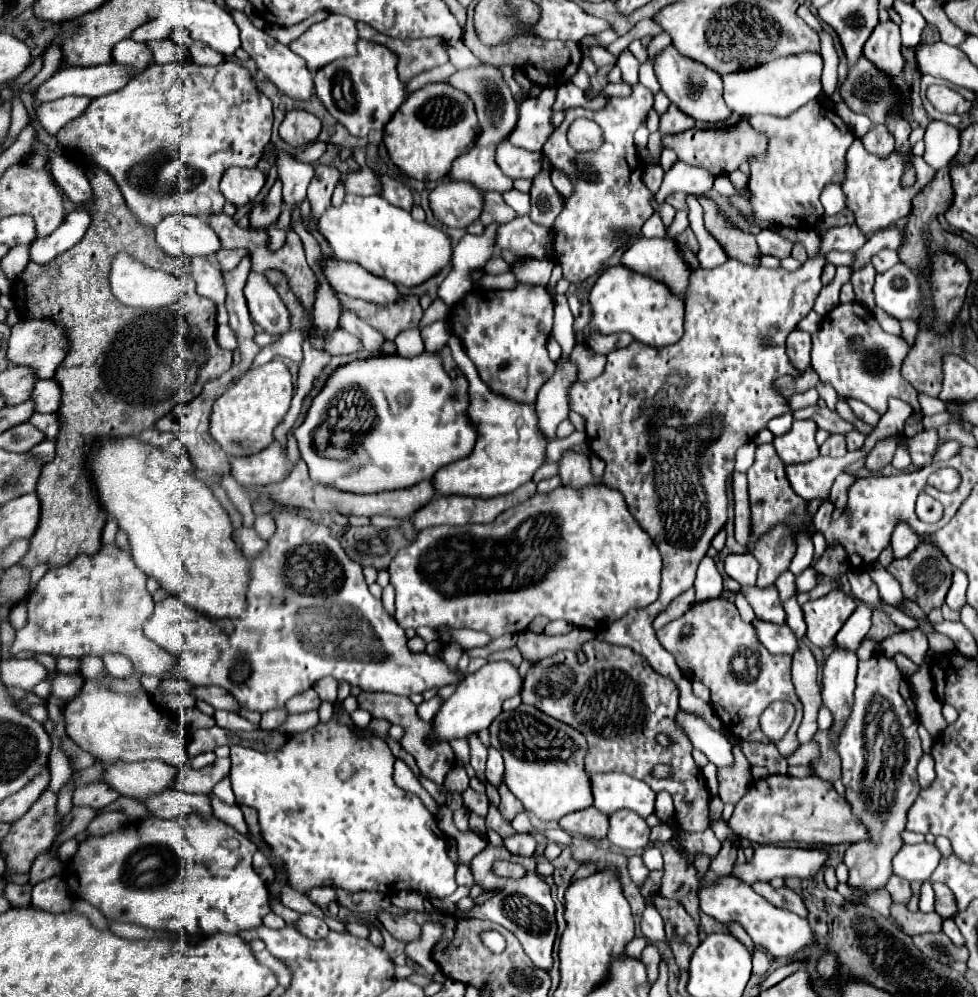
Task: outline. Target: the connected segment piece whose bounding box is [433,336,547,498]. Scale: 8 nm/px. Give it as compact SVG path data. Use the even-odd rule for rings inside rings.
M455 336L449 338L449 348L453 352L455 366L463 372L469 382L469 408L467 416L477 428L477 442L469 456L451 462L439 472L435 472L433 488L437 494L445 496L471 496L471 498L493 498L517 490L531 480L533 472L545 460L547 440L537 430L537 416L531 404L517 404L509 398L493 394L487 384L481 382L473 362L467 358L463 346Z

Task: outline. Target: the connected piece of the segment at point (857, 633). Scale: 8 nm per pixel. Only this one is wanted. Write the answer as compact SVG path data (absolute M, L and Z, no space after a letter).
M859 604L855 608L855 612L847 618L847 622L843 624L843 628L839 630L837 634L837 644L845 646L845 648L851 648L851 650L857 650L863 636L867 634L871 626L871 608L867 608L865 604Z

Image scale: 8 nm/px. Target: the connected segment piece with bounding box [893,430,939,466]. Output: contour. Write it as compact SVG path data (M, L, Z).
M923 430L911 438L899 434L899 436L893 436L895 442L901 446L905 444L909 454L911 454L911 460L913 464L917 466L927 466L931 462L931 456L935 454L935 450L939 448L939 440L937 440L937 430Z

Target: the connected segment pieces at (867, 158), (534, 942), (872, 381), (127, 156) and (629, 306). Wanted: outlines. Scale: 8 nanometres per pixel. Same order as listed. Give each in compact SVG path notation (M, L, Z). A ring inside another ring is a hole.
M855 138L855 142L849 146L849 150L847 150L847 180L843 182L841 188L845 194L847 208L855 214L855 222L861 226L861 230L865 234L871 234L879 228L887 228L893 222L897 222L909 214L913 192L911 192L911 186L903 186L903 172L905 172L907 164L911 164L915 170L913 186L923 188L935 174L935 170L931 166L927 166L921 156L903 158L901 154L897 154L893 150L887 158L881 158L881 156L869 154L863 148L859 138Z
M487 846L483 852L479 852L473 860L471 860L471 870L475 876L477 884L483 884L485 888L499 888L501 894L493 896L489 900L485 900L485 904L481 906L473 906L469 912L463 914L463 918L481 918L481 920L491 920L501 924L503 928L507 928L509 932L513 932L521 946L525 948L527 956L535 962L535 966L539 966L541 970L551 970L553 968L553 942L555 942L555 932L557 932L557 922L555 922L555 904L551 900L551 890L549 884L535 874L535 866L537 862L531 858L521 858L521 856L513 856L509 854L505 848L495 848L495 846ZM497 860L511 860L521 864L527 872L523 878L499 878L491 866Z
M849 302L833 308L821 322L819 330L811 334L811 338L811 366L819 374L819 380L829 382L837 394L861 400L875 408L879 414L887 410L889 396L897 396L915 406L915 388L909 382L905 382L905 378L899 372L901 362L909 352L909 346L901 336L883 332L881 326L875 322L873 314L867 312L861 304ZM855 334L863 338L863 346L859 352L849 350L849 338Z
M179 62L179 64L151 64L145 72L133 76L129 80L129 84L121 90L117 90L115 94L105 94L105 96L99 96L95 98L89 108L85 110L85 114L81 114L79 118L71 120L67 126L63 126L63 130L59 130L57 134L57 140L59 140L59 146L61 148L79 148L83 152L83 156L87 156L89 160L93 160L97 166L101 166L103 170L107 170L113 180L117 182L119 190L123 192L123 198L129 206L129 210L135 214L137 222L141 226L147 226L147 228L155 228L167 214L189 214L189 216L211 216L211 214L219 214L223 212L223 206L225 206L225 198L223 194L219 192L219 182L221 182L221 176L227 168L231 166L245 166L245 168L253 168L259 158L261 158L261 152L265 148L265 144L271 140L271 124L273 124L273 106L271 106L271 100L265 98L255 82L253 82L253 76L251 72L245 68L245 66L239 66L235 62L221 62L219 66L211 68L211 66L197 66L193 62Z
M621 264L607 268L597 278L595 286L591 288L589 302L595 312L589 328L593 326L599 332L629 332L635 340L651 344L655 348L675 344L683 336L685 302L671 294L671 290L663 282L625 270Z

